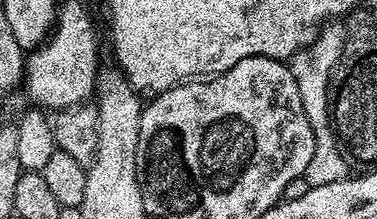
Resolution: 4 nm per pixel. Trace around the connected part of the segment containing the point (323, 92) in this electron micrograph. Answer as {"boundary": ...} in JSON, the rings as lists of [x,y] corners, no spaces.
{"boundary":[[[327,23],[319,30],[318,37],[305,49],[299,50],[289,58],[291,74],[297,79],[297,91],[301,95],[301,107],[305,107],[305,119],[309,119],[309,127],[313,127],[313,157],[303,172],[310,187],[321,187],[325,183],[337,183],[341,178],[348,176],[348,158],[341,148],[341,142],[335,138],[332,129],[330,95],[333,92],[333,78],[339,60],[343,58],[343,48],[347,30],[342,24]]]}

